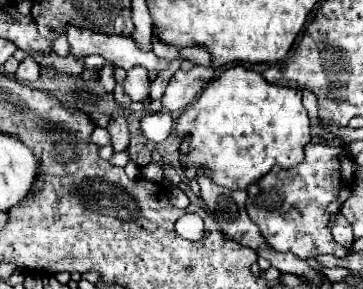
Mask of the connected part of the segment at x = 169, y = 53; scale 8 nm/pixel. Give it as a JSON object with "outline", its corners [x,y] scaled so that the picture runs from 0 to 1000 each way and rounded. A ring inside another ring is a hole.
{"outline":[[[419,138],[419,152],[424,152],[424,180],[435,187],[435,201],[457,201],[457,208],[496,201],[496,180],[474,159],[452,159],[452,145],[435,145],[435,138]]]}

